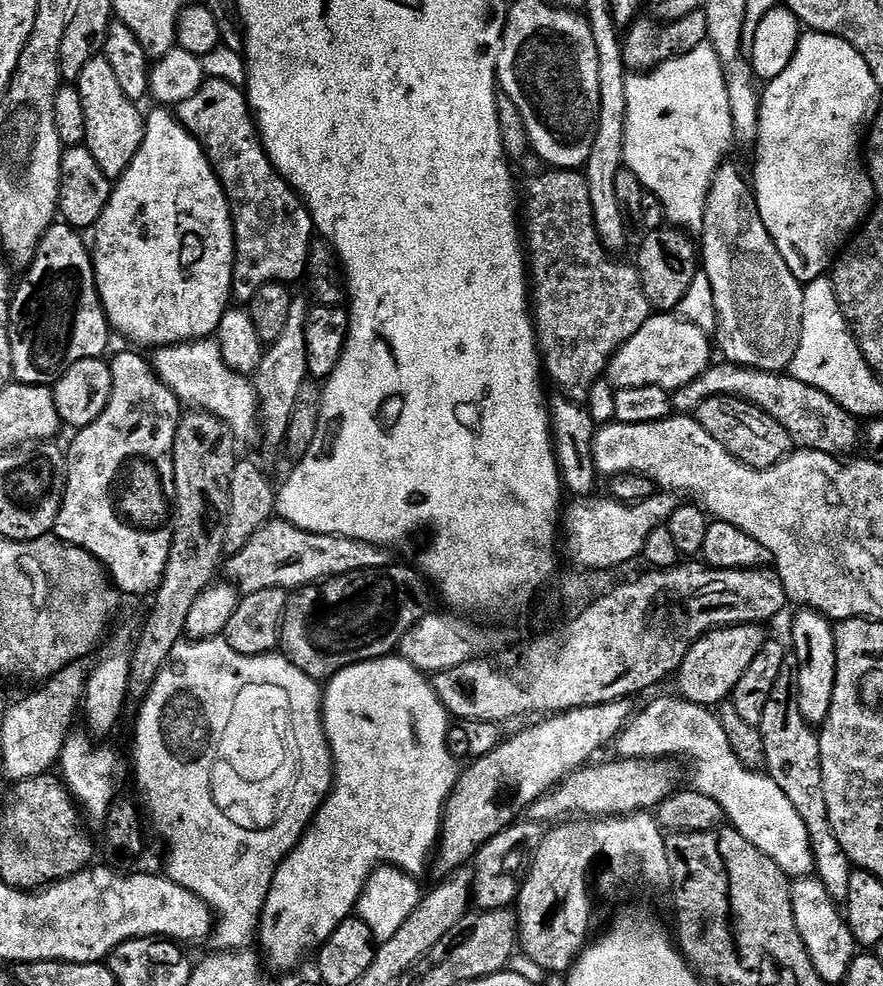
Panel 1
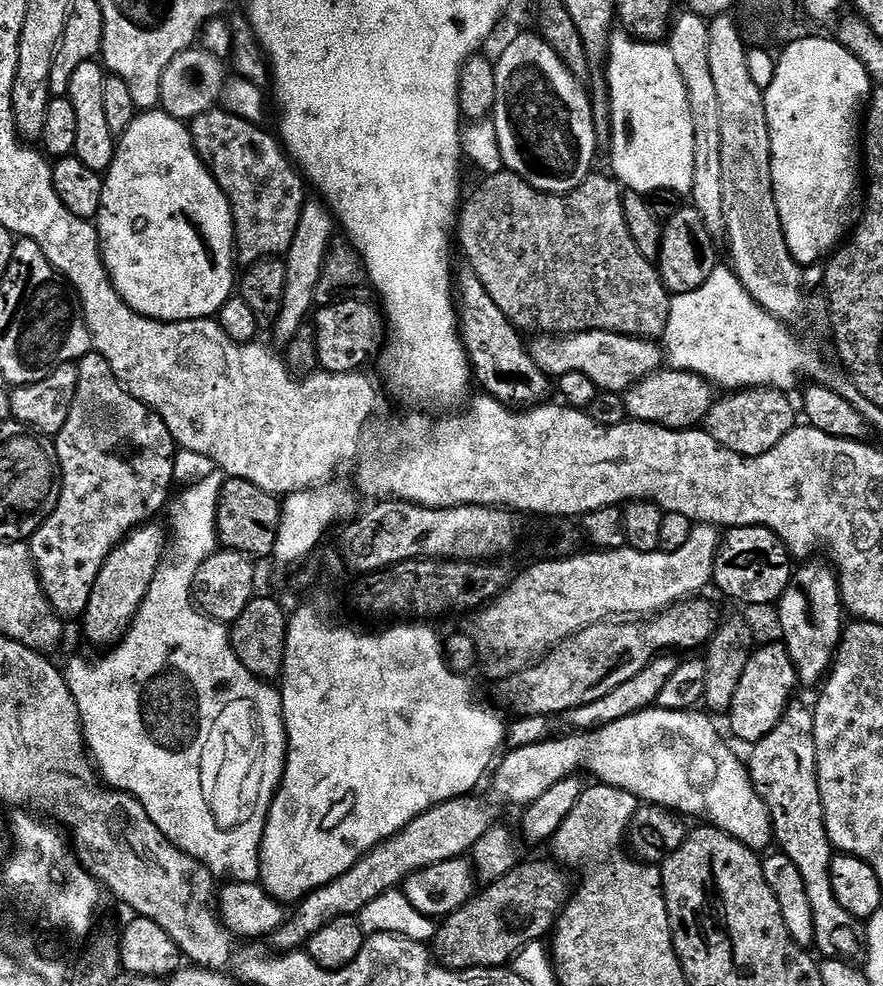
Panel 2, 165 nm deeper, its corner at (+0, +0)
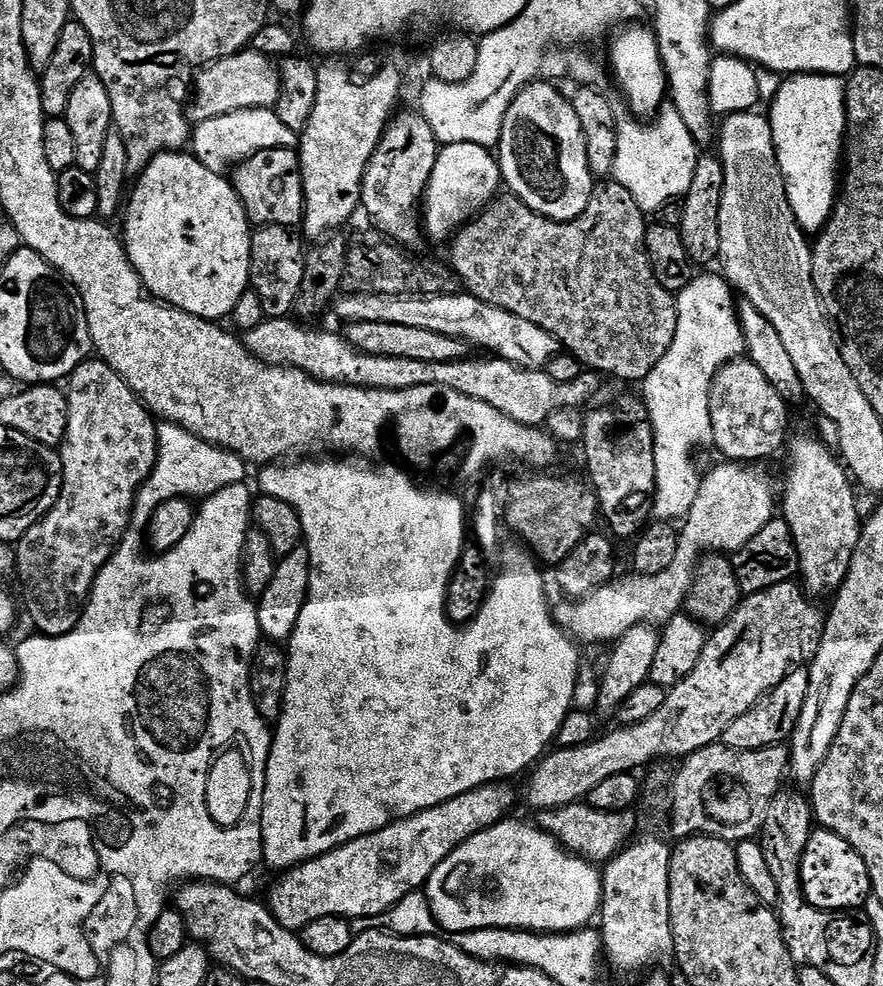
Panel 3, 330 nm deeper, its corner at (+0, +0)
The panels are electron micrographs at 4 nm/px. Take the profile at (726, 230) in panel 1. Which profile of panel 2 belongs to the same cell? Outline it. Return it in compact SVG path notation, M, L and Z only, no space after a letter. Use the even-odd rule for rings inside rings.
M691 10L675 17L666 43L678 62L678 70L686 82L690 110L694 118L694 186L690 193L691 207L702 214L714 238L725 235L722 200L722 117L718 104L717 87L710 72L708 33L709 21Z

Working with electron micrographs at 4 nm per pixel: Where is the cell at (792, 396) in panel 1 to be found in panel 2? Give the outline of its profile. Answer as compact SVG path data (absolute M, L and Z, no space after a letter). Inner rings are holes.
M671 366L661 367L659 372L652 372L646 378L642 378L623 393L623 397L624 411L632 420L677 430L695 429L699 425L696 423L699 420L701 423L707 417L718 399L710 381L703 380L696 372L680 372Z

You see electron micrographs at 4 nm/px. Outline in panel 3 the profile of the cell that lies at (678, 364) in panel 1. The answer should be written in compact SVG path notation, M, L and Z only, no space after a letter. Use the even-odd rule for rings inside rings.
M344 294L335 301L336 312L344 322L398 322L398 326L418 326L418 330L434 330L438 334L459 336L471 345L485 348L485 353L508 360L519 368L547 369L558 354L556 339L542 326L518 318L498 306L490 306L471 294L454 296L357 296Z

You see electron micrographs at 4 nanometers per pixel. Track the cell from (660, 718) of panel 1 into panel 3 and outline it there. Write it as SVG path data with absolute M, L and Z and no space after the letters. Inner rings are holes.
M511 783L483 784L287 869L268 892L268 911L283 928L294 933L327 916L343 916L352 922L359 916L383 917L401 898L423 889L435 868L456 847L509 815L516 796L508 784Z

